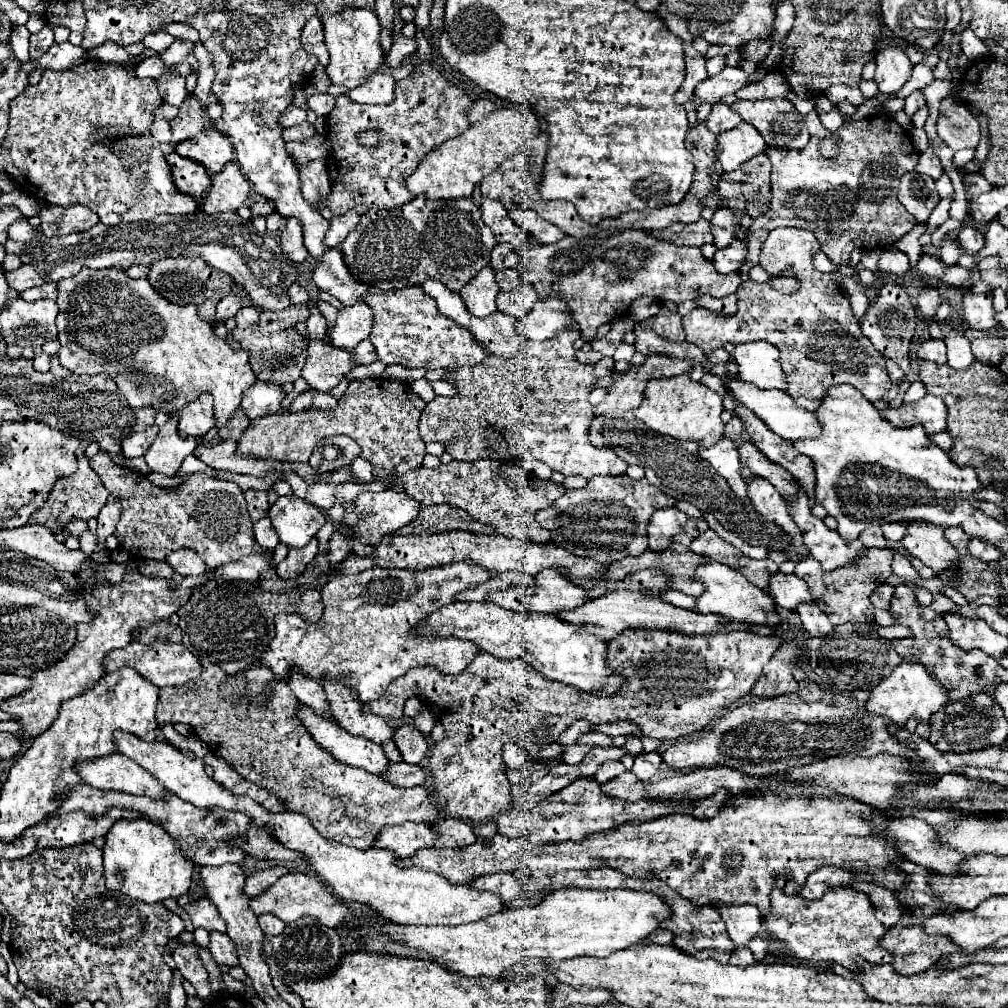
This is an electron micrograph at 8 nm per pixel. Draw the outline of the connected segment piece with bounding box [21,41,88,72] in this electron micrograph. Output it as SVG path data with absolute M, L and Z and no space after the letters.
M69 41L57 44L56 42L38 60L23 62L23 70L67 70L71 66L77 66L79 62L87 60L87 51L81 46L74 46Z

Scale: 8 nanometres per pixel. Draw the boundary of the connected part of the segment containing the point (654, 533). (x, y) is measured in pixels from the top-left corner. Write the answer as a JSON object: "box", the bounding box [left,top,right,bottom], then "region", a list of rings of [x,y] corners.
{"box":[647,508,687,552],"region":[[[663,508],[651,516],[651,522],[647,524],[647,538],[649,548],[653,552],[661,552],[671,544],[671,538],[681,532],[683,524],[687,520],[687,514],[679,512],[677,508]]]}

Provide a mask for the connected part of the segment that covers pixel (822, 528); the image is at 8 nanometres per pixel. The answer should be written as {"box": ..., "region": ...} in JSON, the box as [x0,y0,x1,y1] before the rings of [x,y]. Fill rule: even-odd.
{"box":[789,488,865,570],"region":[[[799,488],[799,498],[789,504],[789,514],[801,528],[809,554],[813,554],[813,558],[823,566],[823,570],[835,570],[857,562],[865,552],[865,546],[859,540],[843,542],[843,538],[839,538],[839,532],[829,530],[823,520],[811,514],[803,488]]]}

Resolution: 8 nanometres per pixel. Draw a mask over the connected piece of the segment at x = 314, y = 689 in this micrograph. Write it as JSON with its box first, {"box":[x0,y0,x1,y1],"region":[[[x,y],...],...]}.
{"box":[287,672,337,722],"region":[[[301,672],[299,674],[289,674],[287,686],[293,690],[293,694],[299,698],[301,704],[305,704],[311,710],[315,710],[315,714],[319,714],[323,718],[331,718],[331,722],[337,722],[335,716],[329,710],[329,702],[327,702],[325,690],[315,680],[305,678]]]}

